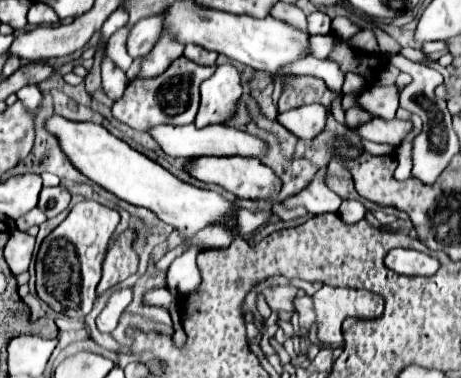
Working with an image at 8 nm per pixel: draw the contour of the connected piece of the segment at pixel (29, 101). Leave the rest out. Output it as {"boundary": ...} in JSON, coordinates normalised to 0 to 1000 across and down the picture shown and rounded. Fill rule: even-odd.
{"boundary":[[[63,225],[63,230],[50,230],[37,241],[37,267],[50,272],[50,283],[59,294],[76,294],[89,272],[89,241],[80,225]]]}

